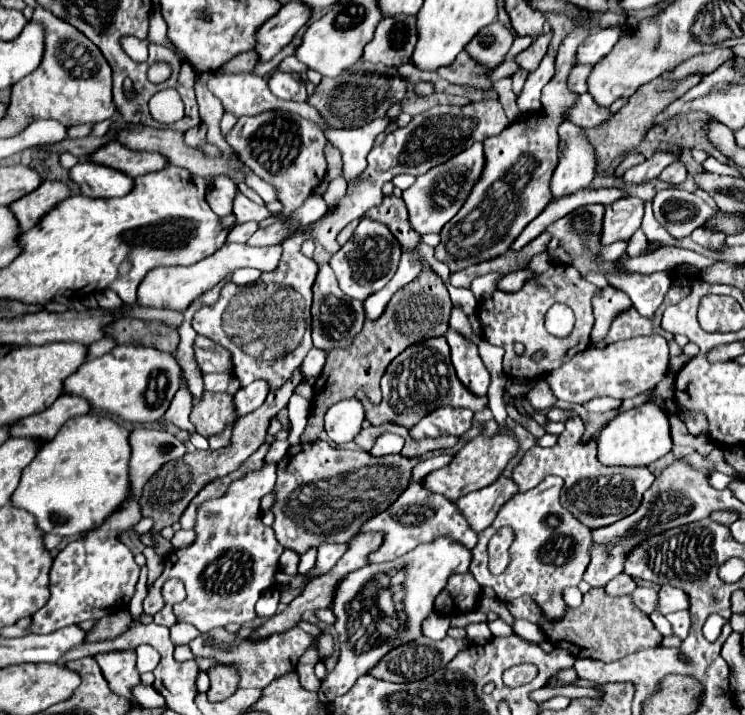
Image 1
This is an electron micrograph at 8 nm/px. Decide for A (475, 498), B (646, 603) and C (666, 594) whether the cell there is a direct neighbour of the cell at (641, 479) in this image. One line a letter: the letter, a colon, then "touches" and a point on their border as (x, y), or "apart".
A: touches (516, 483)
B: apart
C: apart

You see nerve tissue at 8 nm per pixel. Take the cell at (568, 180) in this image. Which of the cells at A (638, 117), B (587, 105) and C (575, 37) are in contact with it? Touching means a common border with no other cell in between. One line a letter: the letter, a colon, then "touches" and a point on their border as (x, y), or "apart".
A: touches (592, 145)
B: touches (576, 123)
C: touches (558, 160)

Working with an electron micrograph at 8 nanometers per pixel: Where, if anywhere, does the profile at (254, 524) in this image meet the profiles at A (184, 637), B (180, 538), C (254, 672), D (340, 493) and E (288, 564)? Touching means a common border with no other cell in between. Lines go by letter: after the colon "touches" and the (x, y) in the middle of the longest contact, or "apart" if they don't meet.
A: touches (191, 624)
B: touches (191, 543)
C: touches (213, 627)
D: touches (275, 476)
E: touches (278, 560)

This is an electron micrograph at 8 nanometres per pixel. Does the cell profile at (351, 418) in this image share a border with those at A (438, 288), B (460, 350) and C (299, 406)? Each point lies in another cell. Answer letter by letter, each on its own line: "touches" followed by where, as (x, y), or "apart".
A: touches (330, 406)
B: apart
C: apart

